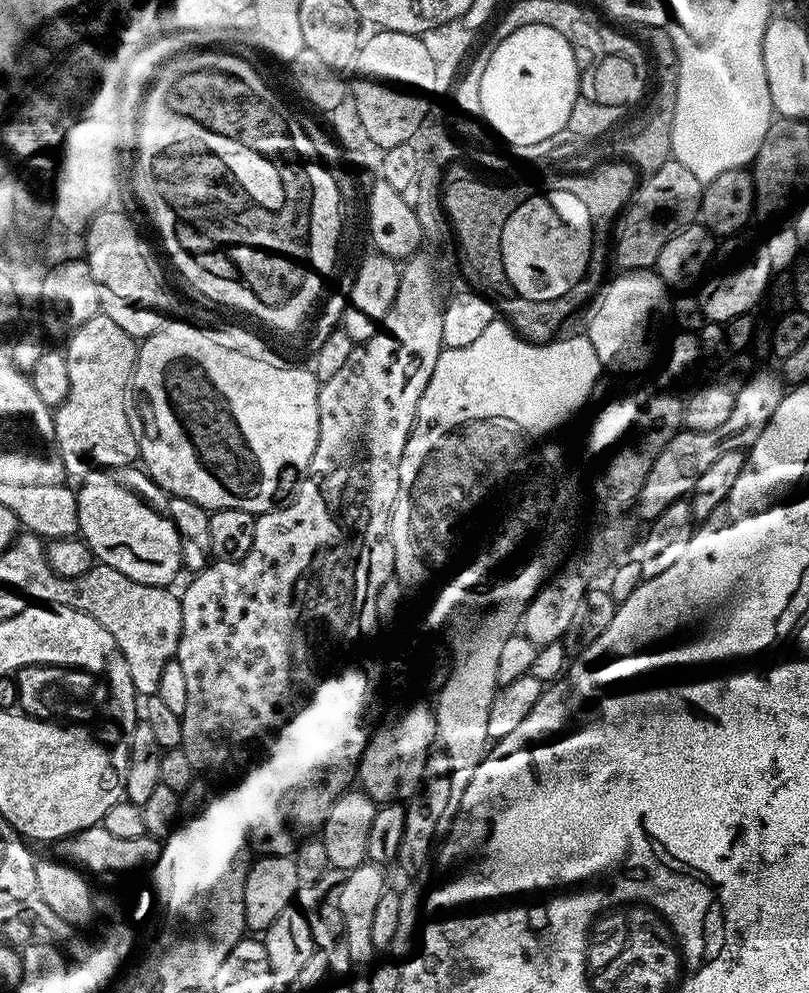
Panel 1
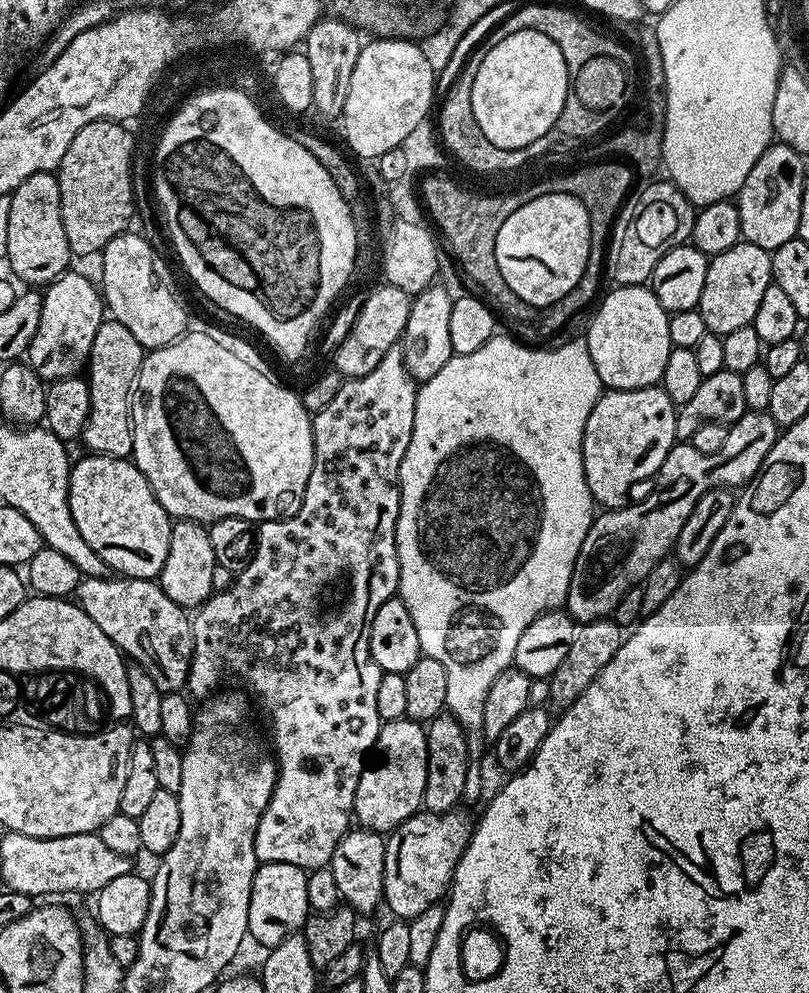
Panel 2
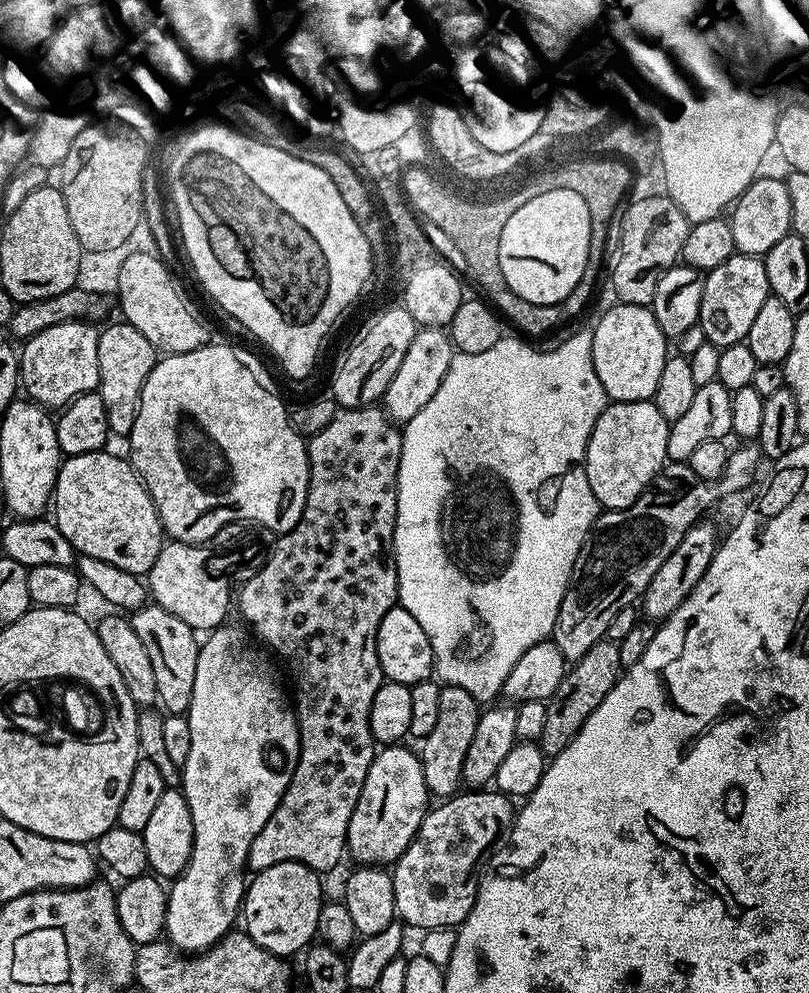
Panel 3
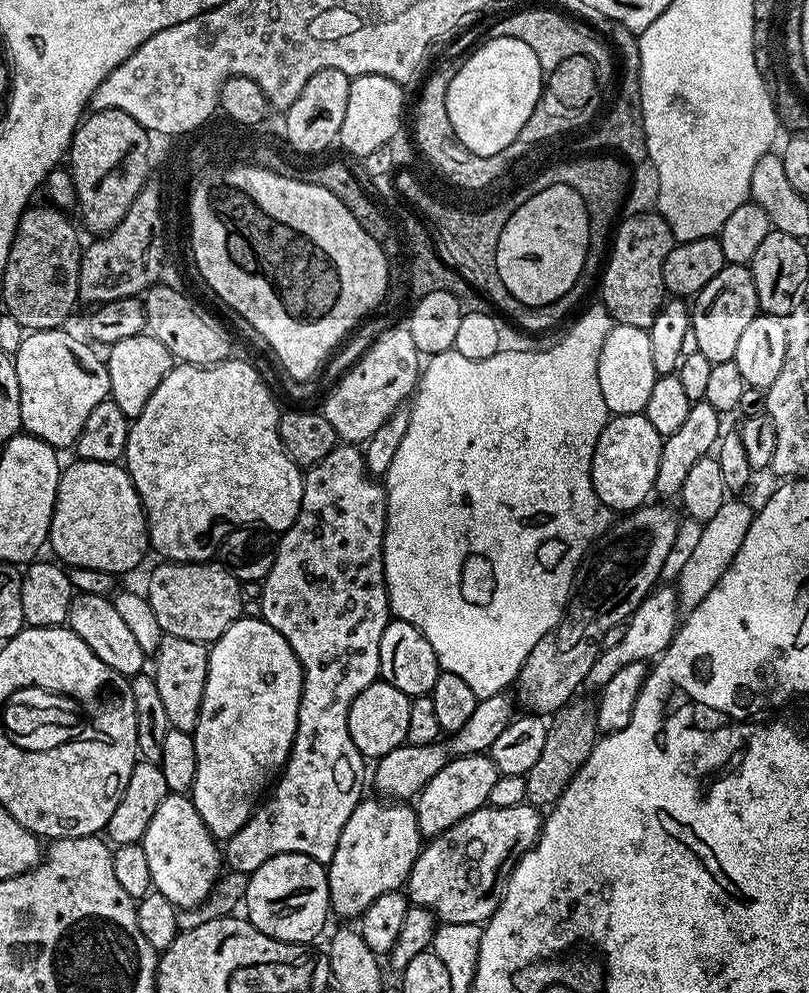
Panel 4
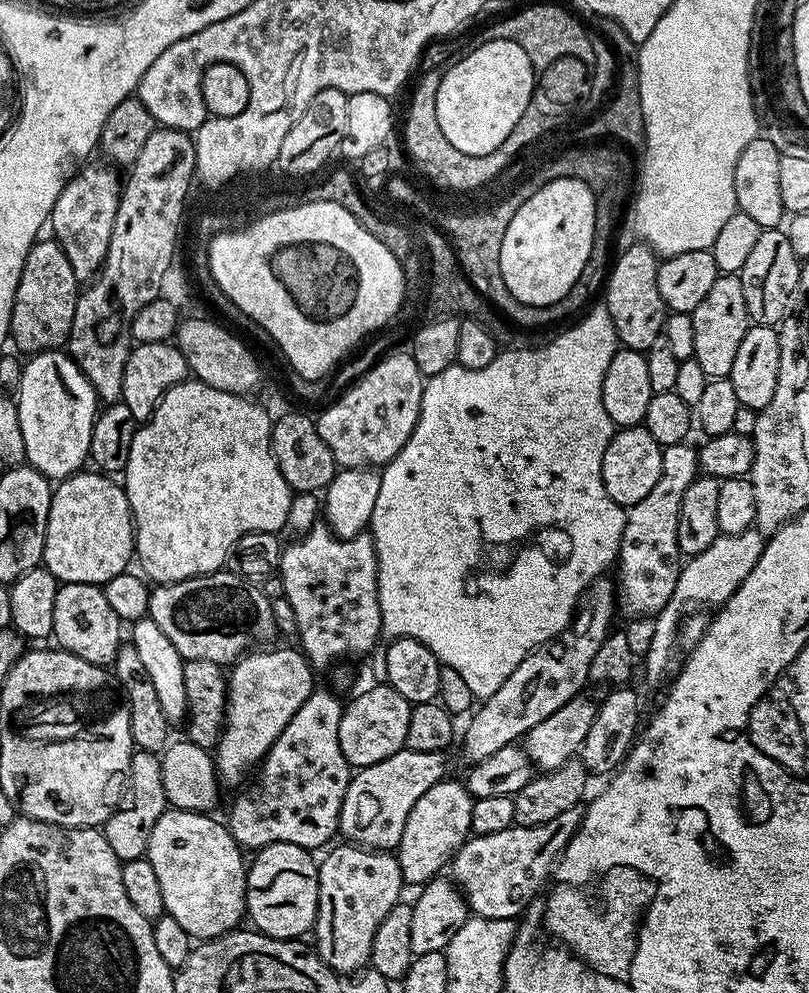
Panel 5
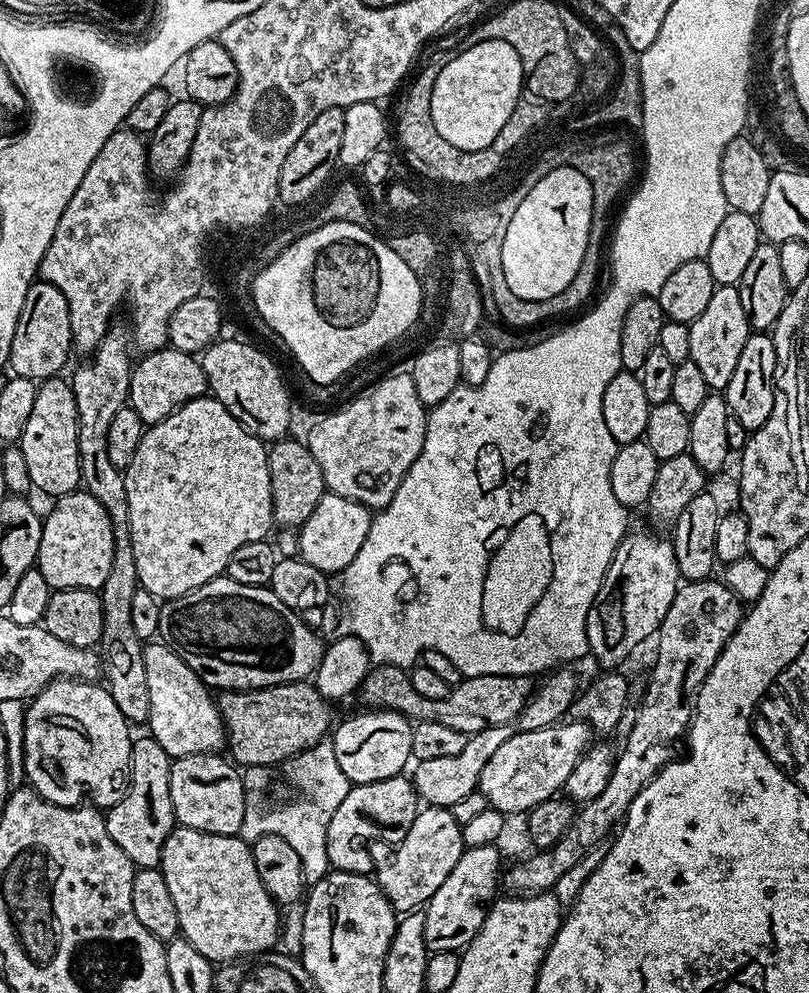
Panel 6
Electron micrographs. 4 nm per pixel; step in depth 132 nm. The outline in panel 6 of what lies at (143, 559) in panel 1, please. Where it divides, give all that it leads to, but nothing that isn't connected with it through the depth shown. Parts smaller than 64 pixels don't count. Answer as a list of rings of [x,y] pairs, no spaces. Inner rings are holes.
[[[77,490],[59,497],[42,520],[42,538],[35,567],[53,588],[91,588],[98,590],[110,574],[114,562],[114,530],[110,514],[90,493]]]

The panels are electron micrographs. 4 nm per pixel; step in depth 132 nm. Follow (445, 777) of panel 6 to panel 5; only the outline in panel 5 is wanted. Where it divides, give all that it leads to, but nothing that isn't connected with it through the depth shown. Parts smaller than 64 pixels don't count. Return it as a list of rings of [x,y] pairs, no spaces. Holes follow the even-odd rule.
[[[608,578],[595,580],[588,587],[587,592],[584,593],[582,603],[577,607],[571,624],[564,631],[558,633],[553,640],[548,640],[540,645],[525,660],[518,662],[514,674],[510,674],[510,678],[506,678],[506,682],[502,682],[502,686],[498,686],[498,690],[494,690],[494,694],[490,694],[481,703],[484,705],[480,709],[477,707],[471,713],[471,716],[473,715],[472,721],[469,722],[468,729],[465,732],[463,729],[462,732],[465,758],[470,760],[469,762],[477,762],[490,758],[495,751],[503,747],[515,745],[517,741],[527,736],[530,729],[538,726],[538,722],[542,722],[542,718],[550,718],[550,714],[554,714],[554,710],[566,706],[566,702],[570,702],[570,698],[581,695],[585,691],[584,684],[589,683],[590,658],[594,658],[594,654],[598,654],[598,646],[602,646],[602,642],[607,638],[610,629],[613,627],[612,615],[617,615],[617,612],[617,585],[613,581],[611,584]]]

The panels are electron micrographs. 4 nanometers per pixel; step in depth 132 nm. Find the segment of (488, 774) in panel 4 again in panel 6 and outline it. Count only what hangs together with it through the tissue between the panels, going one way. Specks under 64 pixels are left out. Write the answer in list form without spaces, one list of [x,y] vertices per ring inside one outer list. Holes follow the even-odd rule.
[[[424,806],[417,811],[410,830],[395,845],[392,857],[385,864],[377,863],[374,879],[380,885],[384,897],[397,913],[414,912],[423,909],[428,899],[450,878],[450,870],[464,853],[464,839],[460,833],[462,825],[447,808]]]

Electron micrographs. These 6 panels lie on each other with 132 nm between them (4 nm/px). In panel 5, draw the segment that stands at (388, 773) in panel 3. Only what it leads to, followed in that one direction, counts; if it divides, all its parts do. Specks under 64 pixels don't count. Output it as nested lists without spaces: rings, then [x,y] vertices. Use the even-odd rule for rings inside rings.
[[[351,842],[341,843],[341,848],[336,848],[323,861],[319,861],[320,869],[320,889],[318,890],[318,910],[316,911],[316,922],[314,925],[314,937],[316,936],[316,944],[314,943],[314,951],[324,959],[325,964],[337,974],[355,974],[365,967],[370,961],[370,950],[374,942],[374,933],[378,930],[378,926],[382,926],[382,918],[386,918],[386,914],[390,914],[390,910],[395,904],[401,903],[400,888],[405,887],[404,875],[400,869],[400,861],[391,851],[388,850],[369,850],[363,846],[357,846]]]

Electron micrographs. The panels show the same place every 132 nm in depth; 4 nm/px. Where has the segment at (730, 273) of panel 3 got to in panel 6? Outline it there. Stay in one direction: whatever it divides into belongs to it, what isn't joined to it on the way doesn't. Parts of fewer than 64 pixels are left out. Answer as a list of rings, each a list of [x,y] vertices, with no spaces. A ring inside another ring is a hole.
[[[722,284],[710,294],[710,303],[698,318],[688,325],[690,330],[690,354],[688,359],[698,366],[698,371],[706,378],[709,390],[727,389],[734,370],[738,367],[738,357],[742,346],[746,346],[750,335],[746,310],[742,310],[740,290],[734,284]]]

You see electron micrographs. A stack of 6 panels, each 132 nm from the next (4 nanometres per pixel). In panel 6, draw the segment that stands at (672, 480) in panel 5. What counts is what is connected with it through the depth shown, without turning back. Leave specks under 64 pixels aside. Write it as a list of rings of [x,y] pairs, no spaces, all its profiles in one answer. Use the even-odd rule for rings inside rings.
[[[625,532],[586,618],[588,646],[601,669],[619,669],[620,663],[647,636],[652,638],[659,633],[662,618],[666,618],[666,610],[670,610],[670,602],[674,602],[674,594],[681,583],[678,558],[674,558],[674,546],[667,535]]]

